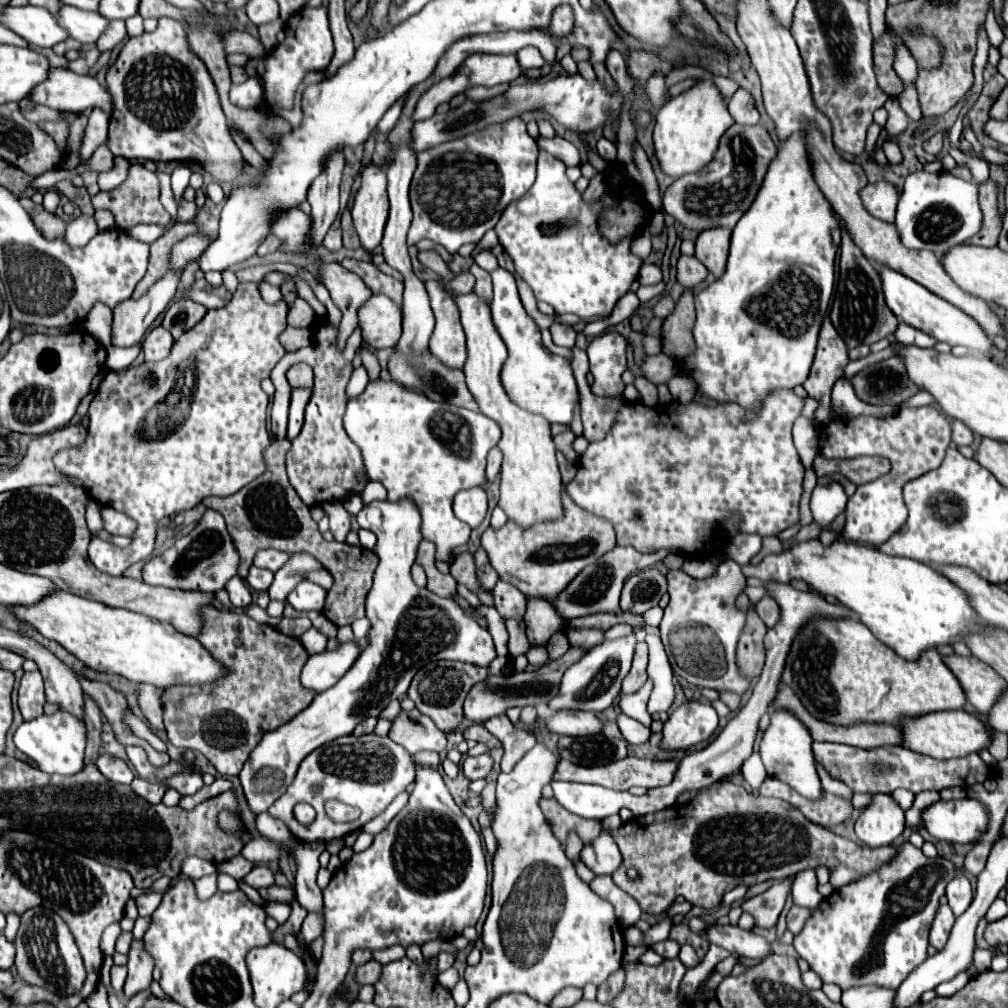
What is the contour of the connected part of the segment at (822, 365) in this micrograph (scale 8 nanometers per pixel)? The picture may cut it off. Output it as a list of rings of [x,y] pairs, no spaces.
[[[826,318],[820,330],[820,338],[818,338],[812,374],[804,382],[808,396],[820,402],[820,414],[816,414],[816,422],[822,426],[834,418],[830,410],[830,392],[836,380],[844,376],[844,368],[848,362],[850,362],[848,346],[840,338],[840,334],[834,330],[830,318]]]

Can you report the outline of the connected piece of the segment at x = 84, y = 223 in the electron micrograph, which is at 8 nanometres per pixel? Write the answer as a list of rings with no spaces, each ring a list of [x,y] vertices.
[[[82,214],[82,216],[74,218],[74,220],[70,220],[64,238],[66,238],[68,244],[72,244],[72,246],[84,246],[94,234],[98,234],[98,226],[96,226],[94,216]]]

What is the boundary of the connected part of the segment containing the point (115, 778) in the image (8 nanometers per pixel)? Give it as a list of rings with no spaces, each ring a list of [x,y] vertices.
[[[102,754],[102,756],[96,760],[96,766],[98,766],[98,770],[100,770],[110,782],[116,782],[116,784],[130,784],[130,782],[134,780],[132,770],[130,770],[128,764],[126,764],[124,760],[120,760],[120,758]]]

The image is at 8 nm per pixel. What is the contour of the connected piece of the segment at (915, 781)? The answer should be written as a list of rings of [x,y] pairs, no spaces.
[[[814,742],[814,756],[824,768],[840,778],[846,786],[854,788],[856,792],[884,792],[890,794],[896,788],[906,788],[914,794],[922,790],[936,790],[940,792],[942,788],[948,786],[970,786],[974,782],[984,782],[990,774],[990,770],[984,766],[978,754],[970,754],[968,758],[960,760],[936,760],[918,752],[912,752],[910,748],[904,746],[886,746],[882,750],[860,750],[852,748],[846,744],[830,744],[830,742]]]

